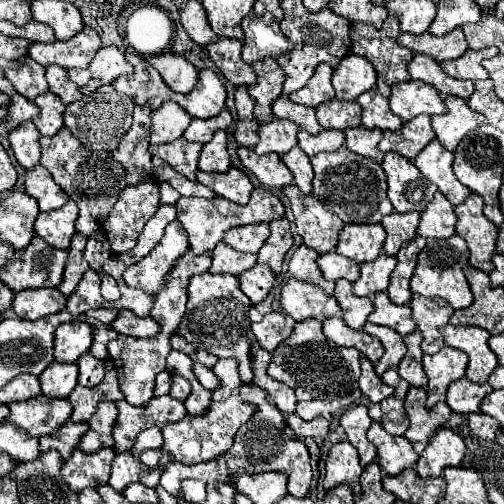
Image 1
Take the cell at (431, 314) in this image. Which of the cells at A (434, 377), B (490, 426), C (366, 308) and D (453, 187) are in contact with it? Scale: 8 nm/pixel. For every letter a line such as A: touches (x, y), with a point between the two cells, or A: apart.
A: touches (434, 353)
B: apart
C: apart
D: apart

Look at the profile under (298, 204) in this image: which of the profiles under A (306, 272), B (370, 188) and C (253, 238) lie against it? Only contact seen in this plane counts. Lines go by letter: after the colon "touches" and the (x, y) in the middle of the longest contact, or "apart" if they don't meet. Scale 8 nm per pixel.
A: touches (311, 248)
B: touches (329, 208)
C: apart

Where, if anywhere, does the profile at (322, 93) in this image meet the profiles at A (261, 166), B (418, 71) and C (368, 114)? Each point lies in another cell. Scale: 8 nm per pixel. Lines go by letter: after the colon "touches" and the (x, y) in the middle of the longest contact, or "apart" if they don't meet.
A: apart
B: apart
C: apart

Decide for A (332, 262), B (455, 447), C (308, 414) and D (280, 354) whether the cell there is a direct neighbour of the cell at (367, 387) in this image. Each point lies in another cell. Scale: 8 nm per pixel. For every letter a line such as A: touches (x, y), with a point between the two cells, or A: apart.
A: apart
B: apart
C: apart
D: touches (360, 371)

